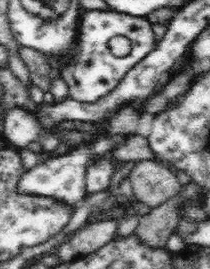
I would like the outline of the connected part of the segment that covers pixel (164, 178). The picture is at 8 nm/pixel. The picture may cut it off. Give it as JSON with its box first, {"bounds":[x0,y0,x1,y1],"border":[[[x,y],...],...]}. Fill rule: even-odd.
{"bounds":[128,157,181,208],"border":[[[152,157],[137,161],[128,176],[134,196],[151,208],[159,206],[181,190],[174,171]]]}

